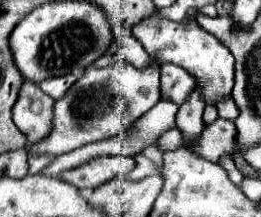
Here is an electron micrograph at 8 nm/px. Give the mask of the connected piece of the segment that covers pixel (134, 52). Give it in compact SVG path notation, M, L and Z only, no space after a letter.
M131 34L123 36L121 42L123 42L123 56L129 64L133 64L141 70L151 62L149 54L143 50L143 46L139 46L139 42L135 42L135 38L131 38Z

